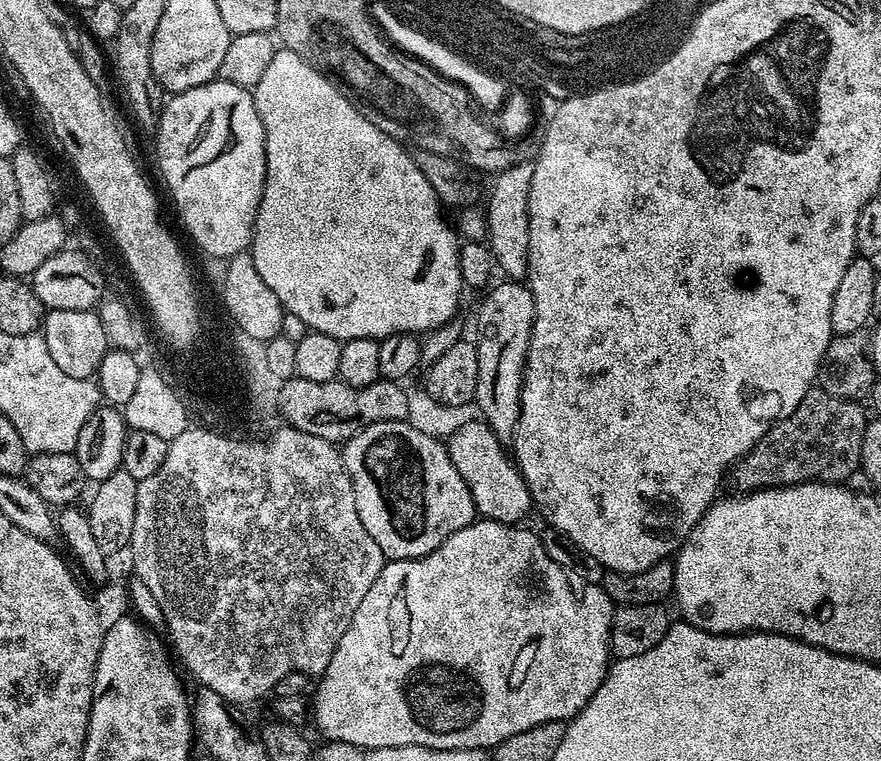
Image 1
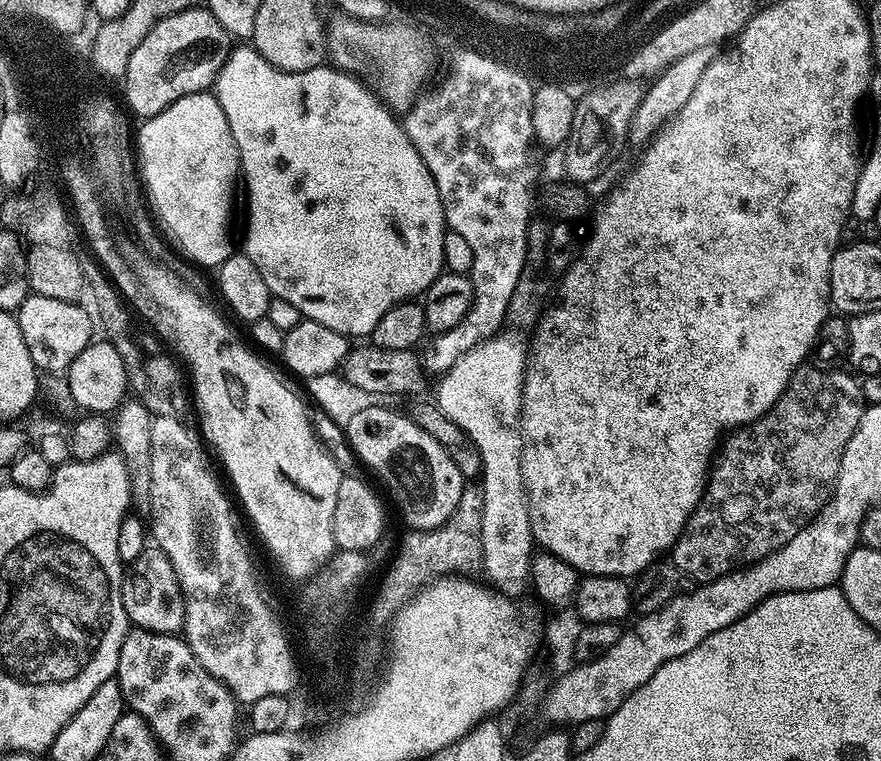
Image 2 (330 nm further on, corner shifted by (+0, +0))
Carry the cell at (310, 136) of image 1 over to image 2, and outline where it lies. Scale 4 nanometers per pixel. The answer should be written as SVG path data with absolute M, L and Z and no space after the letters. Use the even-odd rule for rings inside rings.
M236 46L229 52L228 61L216 76L214 95L226 114L226 122L230 122L240 155L242 184L248 187L248 229L244 232L243 255L258 266L258 274L262 274L272 295L298 306L303 319L322 322L322 326L330 326L330 330L338 330L338 334L349 338L371 337L374 326L378 326L378 318L382 318L386 310L419 297L445 271L442 242L446 225L438 186L430 170L426 170L426 162L422 162L418 150L414 150L410 138L404 133L403 123L356 77L331 66L311 68L305 72L283 72L270 66L270 62L259 56L255 48Z

